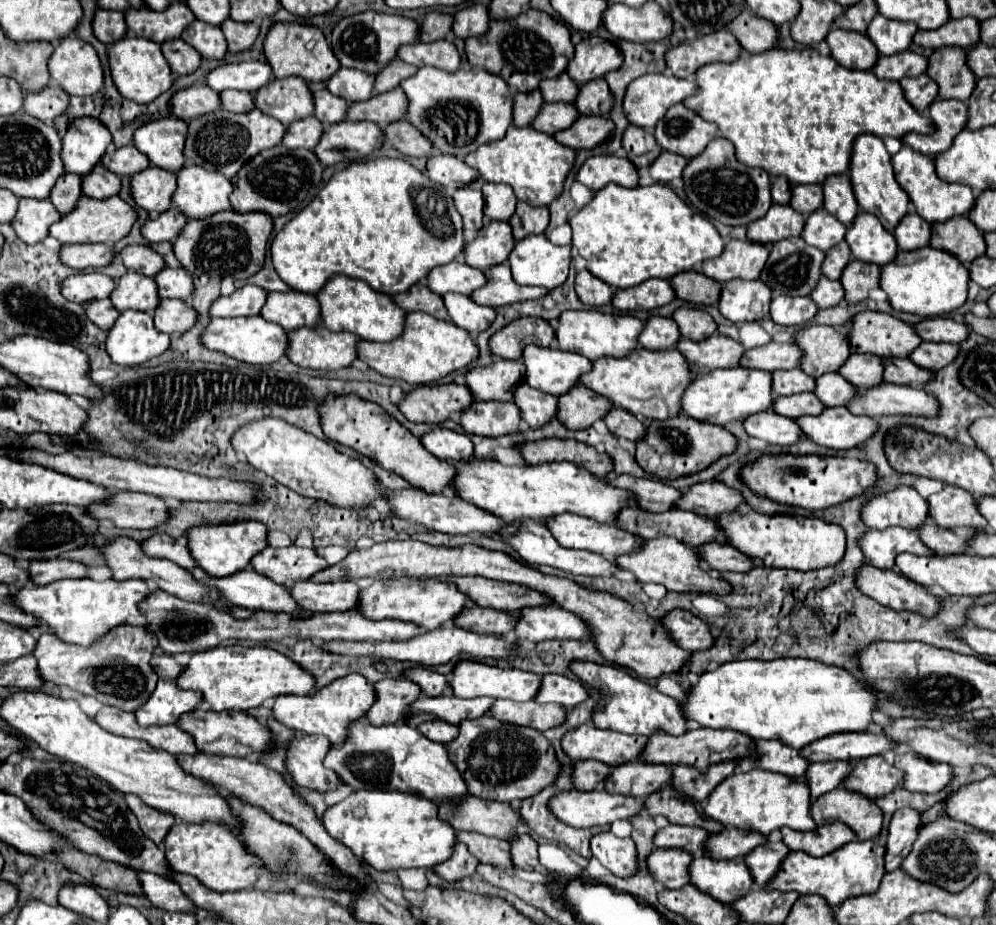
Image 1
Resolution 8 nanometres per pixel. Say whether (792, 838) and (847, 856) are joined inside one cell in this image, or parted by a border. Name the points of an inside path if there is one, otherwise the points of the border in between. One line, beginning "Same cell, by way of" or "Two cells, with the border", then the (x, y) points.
Two cells, with the border (792, 851), (803, 851), (811, 854), (811, 856), (821, 857), (831, 854), (831, 852), (842, 848), (845, 844), (857, 838)

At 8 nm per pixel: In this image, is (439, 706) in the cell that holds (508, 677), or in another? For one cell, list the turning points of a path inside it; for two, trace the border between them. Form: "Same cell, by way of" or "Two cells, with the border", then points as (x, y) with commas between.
Two cells, with the border (451, 694), (464, 699), (475, 699), (480, 697), (489, 697), (495, 699)

